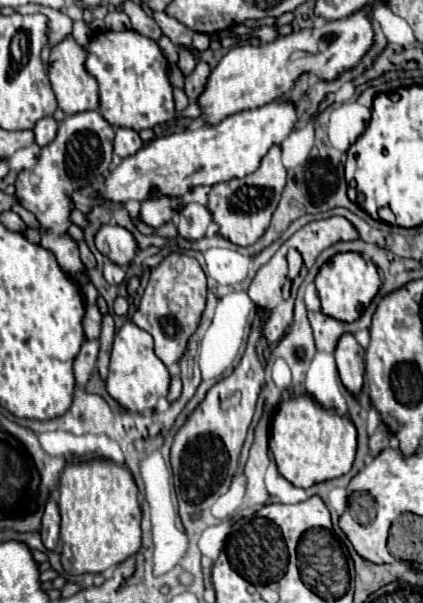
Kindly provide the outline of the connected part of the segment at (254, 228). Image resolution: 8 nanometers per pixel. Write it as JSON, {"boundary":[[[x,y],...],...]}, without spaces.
{"boundary":[[[271,146],[267,156],[261,160],[261,166],[253,174],[241,180],[235,178],[231,182],[219,182],[219,186],[211,186],[207,208],[211,210],[215,222],[221,226],[219,234],[237,246],[255,244],[267,230],[271,216],[279,204],[281,192],[285,188],[285,176],[287,170],[281,164],[281,146]]]}

